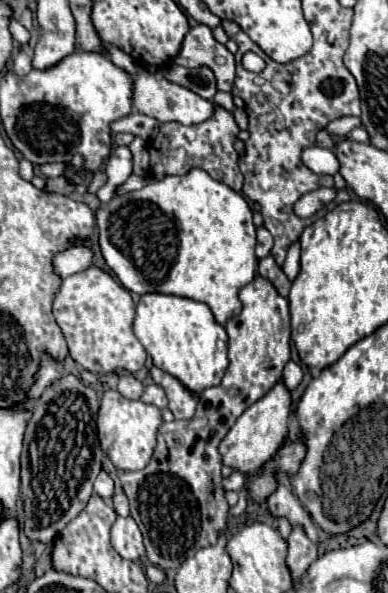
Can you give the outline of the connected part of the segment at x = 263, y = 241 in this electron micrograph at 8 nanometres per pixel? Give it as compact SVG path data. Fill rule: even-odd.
M261 226L261 228L257 230L257 250L255 250L257 258L259 258L259 260L265 258L265 256L271 252L271 248L273 248L273 238L271 238L269 230Z

